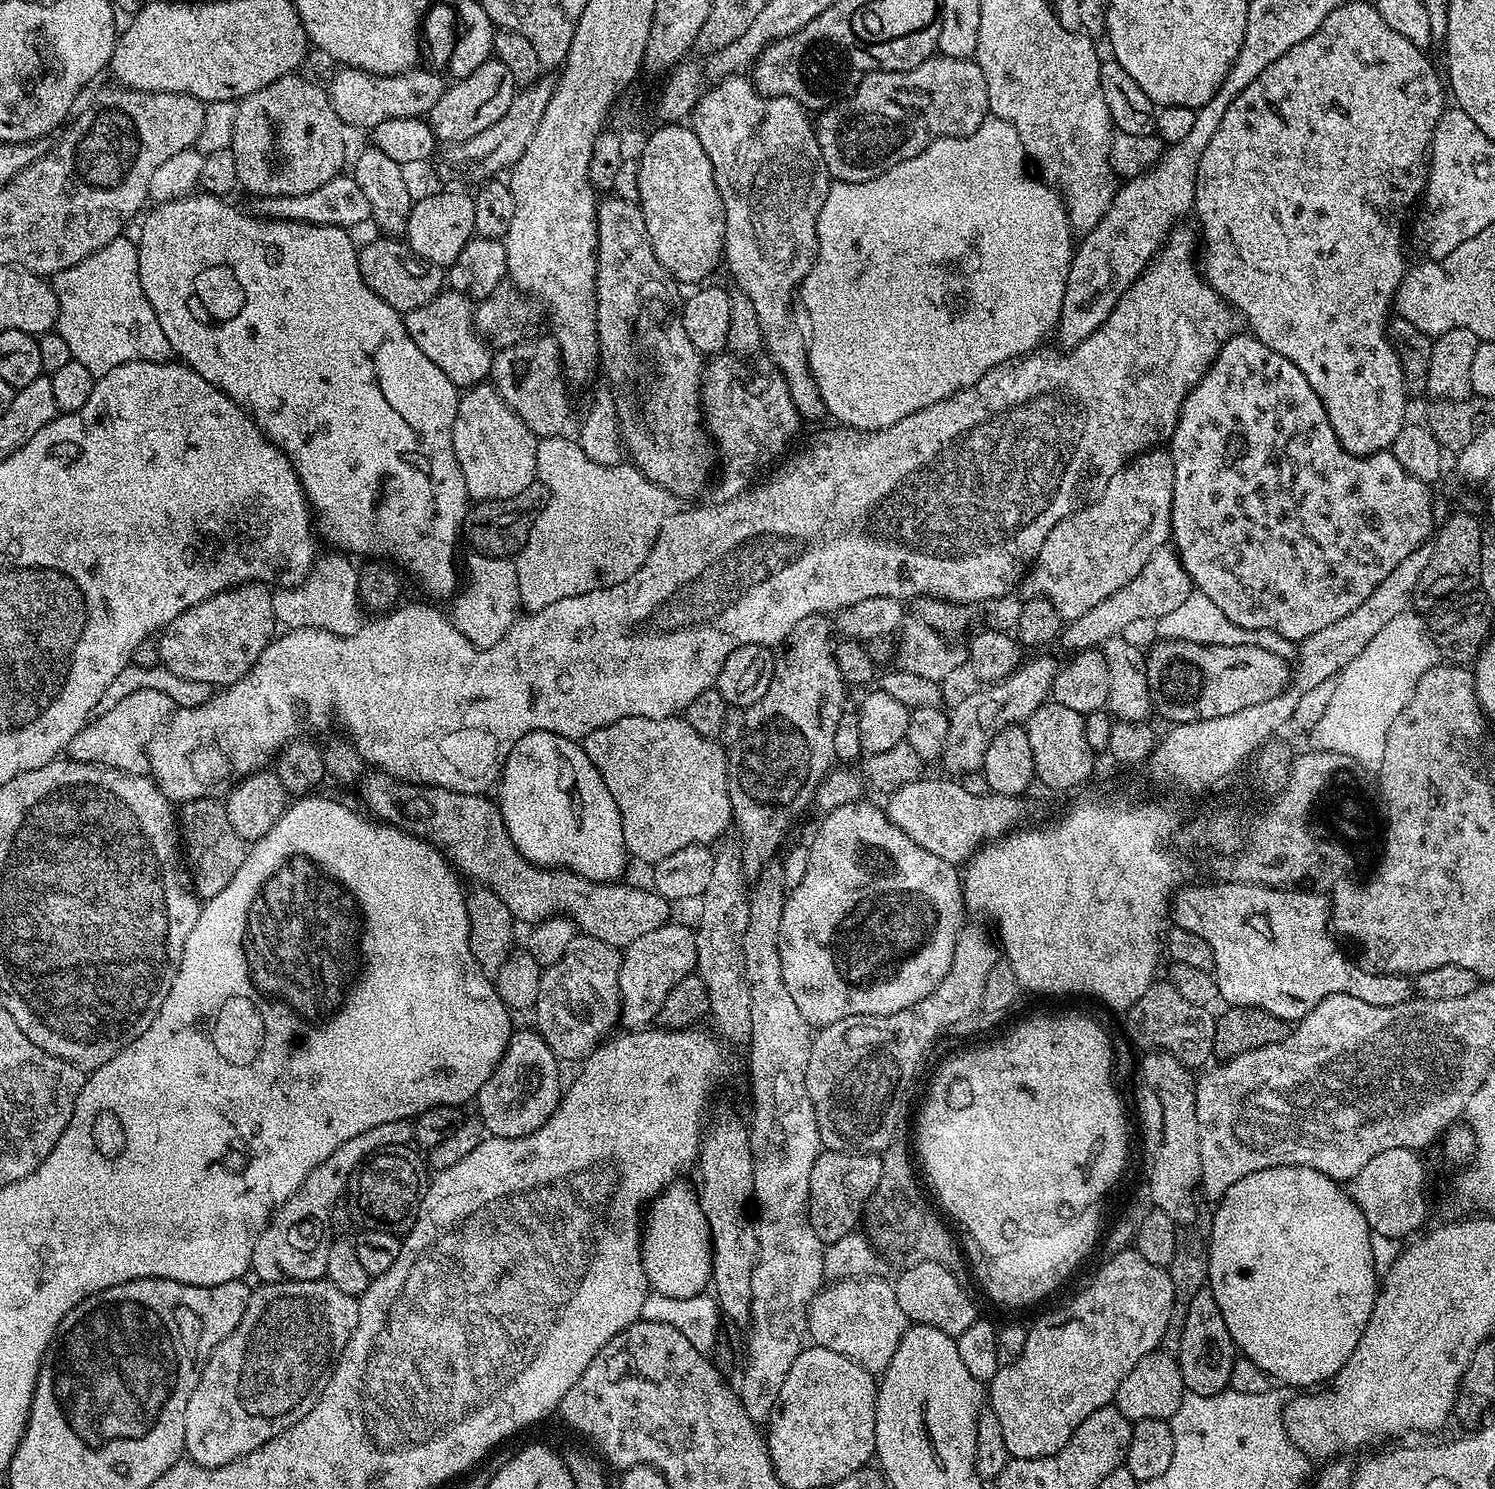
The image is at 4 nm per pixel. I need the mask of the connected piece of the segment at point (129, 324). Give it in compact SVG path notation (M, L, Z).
M124 239L111 240L105 248L90 253L82 262L57 272L51 281L60 307L55 331L59 332L62 338L66 338L66 346L70 346L72 359L82 362L82 366L86 366L86 370L90 370L94 378L105 376L110 370L120 364L129 364L131 360L164 362L173 355L170 342L158 322L156 311L146 298L140 281L140 254L137 245Z

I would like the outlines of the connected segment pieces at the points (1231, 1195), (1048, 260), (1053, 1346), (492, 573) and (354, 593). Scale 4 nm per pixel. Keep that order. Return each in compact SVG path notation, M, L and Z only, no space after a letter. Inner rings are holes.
M1304 1164L1294 1166L1274 1166L1266 1170L1258 1170L1254 1175L1246 1174L1242 1182L1230 1186L1227 1194L1218 1201L1216 1213L1212 1216L1212 1236L1208 1240L1208 1275L1214 1298L1218 1302L1218 1310L1222 1310L1222 1318L1226 1318L1226 1326L1232 1335L1232 1342L1243 1355L1248 1356L1262 1370L1266 1370L1277 1381L1284 1384L1308 1384L1304 1386L1320 1386L1326 1378L1338 1374L1338 1370L1346 1362L1348 1353L1354 1350L1358 1338L1364 1336L1364 1322L1372 1318L1374 1303L1374 1284L1372 1288L1372 1240L1371 1231L1366 1230L1362 1210L1356 1208L1349 1199L1347 1191L1342 1190L1339 1183L1328 1176L1316 1173Z
M989 118L982 122L982 126L978 126L978 130L969 136L942 136L929 143L926 150L922 150L922 154L918 154L914 158L904 160L901 164L895 164L893 168L886 169L881 176L876 176L873 180L866 182L854 182L853 184L845 184L836 182L828 189L828 197L820 211L820 221L818 222L818 234L820 235L820 249L816 251L816 261L812 264L808 277L805 278L802 285L802 296L804 292L804 308L808 311L808 316L812 319L812 336L807 341L808 345L808 365L812 371L812 377L818 382L820 393L824 399L824 406L827 415L833 416L833 421L839 422L841 425L858 428L861 430L871 430L874 428L885 428L886 426L894 426L894 422L898 422L902 418L906 418L906 414L912 414L918 410L930 406L939 400L947 400L949 396L953 396L955 392L962 392L969 388L972 384L978 383L983 376L992 368L995 368L1005 362L1011 361L1013 358L1019 357L1021 354L1027 354L1037 347L1036 344L1048 331L1057 327L1060 311L1062 310L1062 298L1066 294L1066 282L1068 281L1068 271L1072 265L1072 254L1074 251L1074 233L1068 223L1068 214L1064 211L1064 201L1049 185L1035 175L1028 176L1028 172L1024 169L1026 165L1026 157L1024 147L1018 138L1018 130L1014 130L1014 126L1010 126L1010 122Z
M1132 1246L1108 1256L1105 1261L1085 1292L1078 1293L1065 1308L1048 1312L1030 1324L1022 1354L1018 1354L1014 1362L1001 1366L990 1381L986 1396L994 1414L998 1414L1004 1449L1013 1460L1052 1456L1062 1450L1074 1430L1078 1430L1094 1410L1109 1407L1115 1401L1122 1378L1126 1378L1146 1354L1161 1347L1166 1326L1174 1315L1172 1303L1178 1291L1172 1277L1154 1262L1146 1262Z
M472 554L468 560L468 585L462 592L463 588L455 597L456 605L450 611L450 616L456 629L473 644L496 644L510 630L510 626L516 623L522 605L518 590L518 570L511 559Z
M332 555L336 556L317 559L312 571L295 586L284 586L288 588L272 592L274 614L285 629L321 628L323 632L334 632L339 636L353 636L362 626L357 565L352 565L347 555Z

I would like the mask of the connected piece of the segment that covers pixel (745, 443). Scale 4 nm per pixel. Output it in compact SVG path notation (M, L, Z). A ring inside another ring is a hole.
M716 354L709 360L712 361L709 364L707 361L702 372L702 410L706 424L718 445L722 460L724 456L724 464L728 467L729 474L740 475L741 482L748 486L757 479L756 471L766 467L791 442L792 435L799 430L800 424L802 425L802 418L796 413L784 377L779 372L755 372L744 365L747 363L741 357L731 354Z

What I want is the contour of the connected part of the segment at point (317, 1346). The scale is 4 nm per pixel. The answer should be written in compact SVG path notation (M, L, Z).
M327 1278L283 1280L277 1284L261 1283L259 1287L248 1300L242 1322L208 1355L198 1386L194 1386L190 1402L186 1402L184 1450L187 1459L204 1468L217 1468L258 1450L258 1446L310 1414L358 1322L357 1297L342 1294Z

